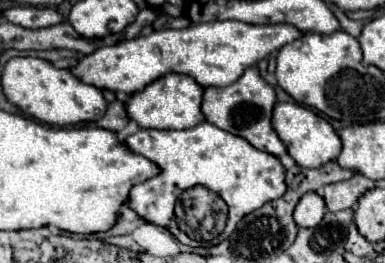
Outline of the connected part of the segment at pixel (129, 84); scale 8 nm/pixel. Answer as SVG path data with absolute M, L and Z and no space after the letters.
M224 20L224 22L210 22L210 24L194 24L190 28L182 28L182 30L158 30L152 32L148 36L140 36L140 38L132 38L132 40L122 40L114 46L102 46L98 48L94 54L82 56L78 60L78 64L72 68L74 76L78 76L80 80L84 80L86 84L92 84L100 90L108 88L112 92L126 92L126 94L134 94L144 90L146 84L154 82L156 78L168 74L168 72L178 72L178 74L186 74L192 76L202 88L208 86L230 86L232 82L236 82L236 78L240 78L240 74L248 68L254 66L256 62L264 60L268 54L280 50L284 44L290 44L298 38L302 38L304 32L300 32L296 26L292 24L266 24L266 26L254 26L254 24L246 24L246 22L238 22L238 20Z

